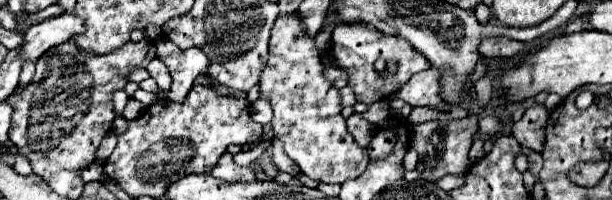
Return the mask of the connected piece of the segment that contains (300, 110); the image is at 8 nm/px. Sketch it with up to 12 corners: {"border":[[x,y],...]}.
{"border":[[299,18],[271,28],[273,136],[315,182],[369,166]]}

